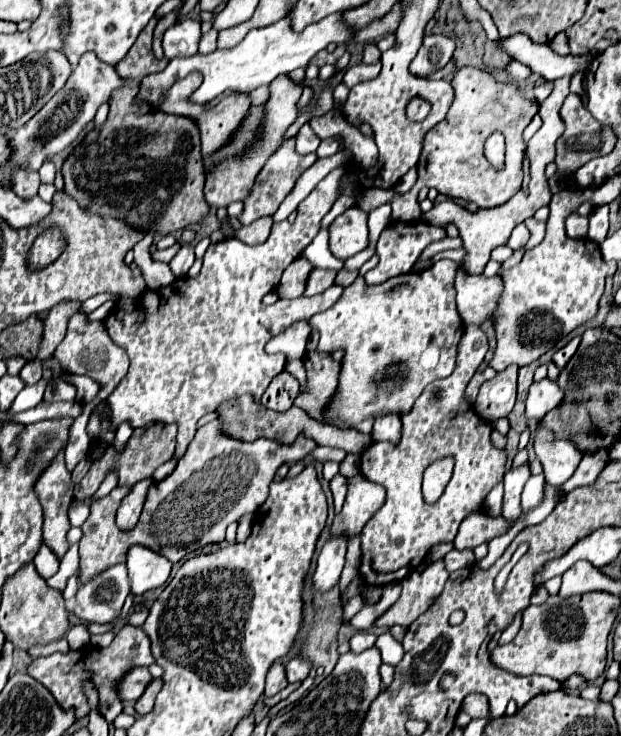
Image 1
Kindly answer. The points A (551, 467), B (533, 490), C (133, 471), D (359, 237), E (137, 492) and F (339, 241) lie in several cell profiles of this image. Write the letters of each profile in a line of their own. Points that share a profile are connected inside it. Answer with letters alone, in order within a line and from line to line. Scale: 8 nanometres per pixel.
A
B
C
D F
E

